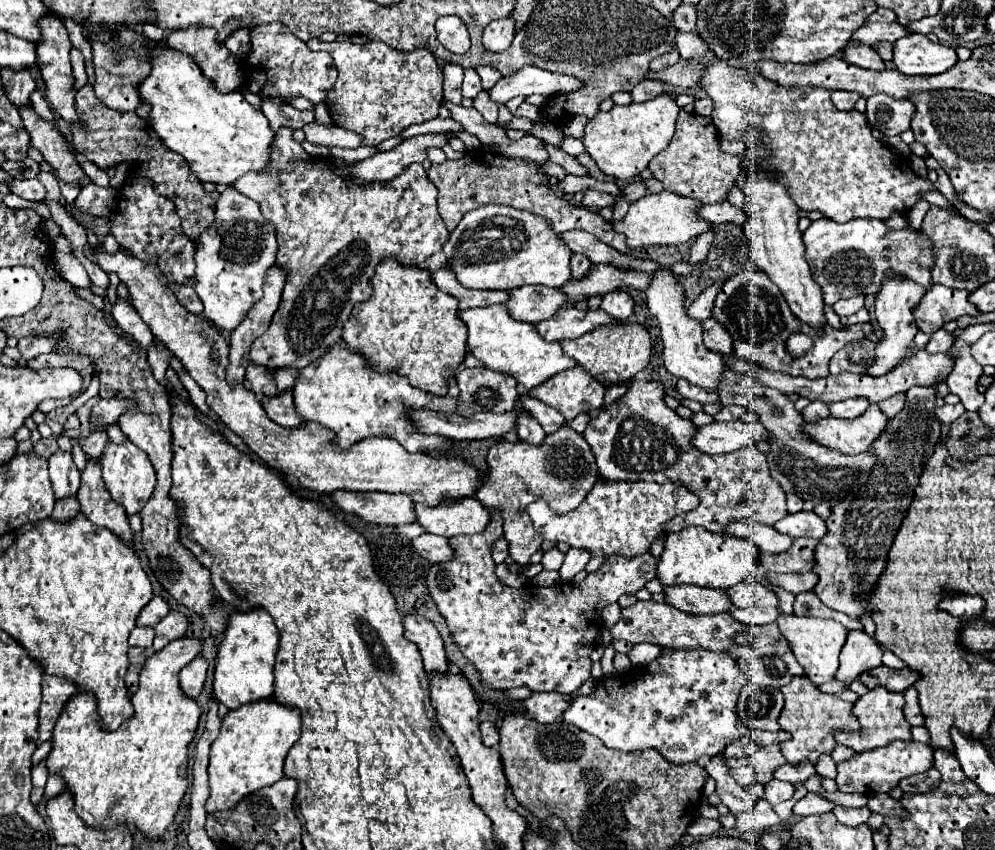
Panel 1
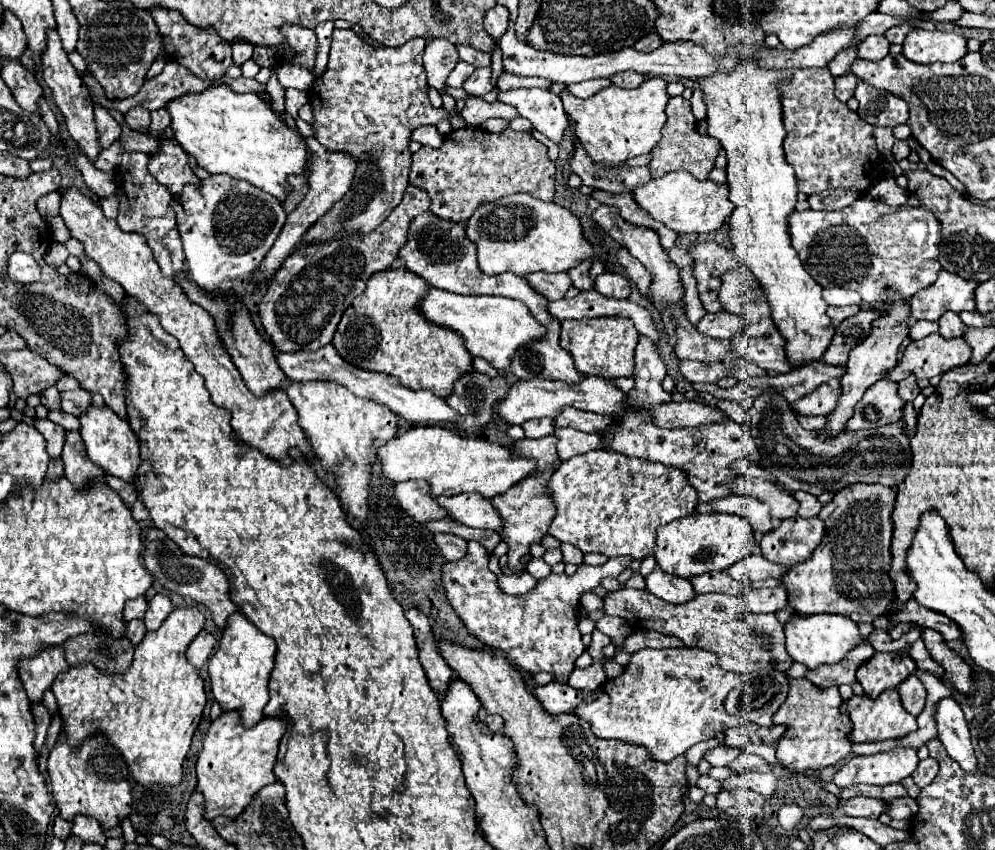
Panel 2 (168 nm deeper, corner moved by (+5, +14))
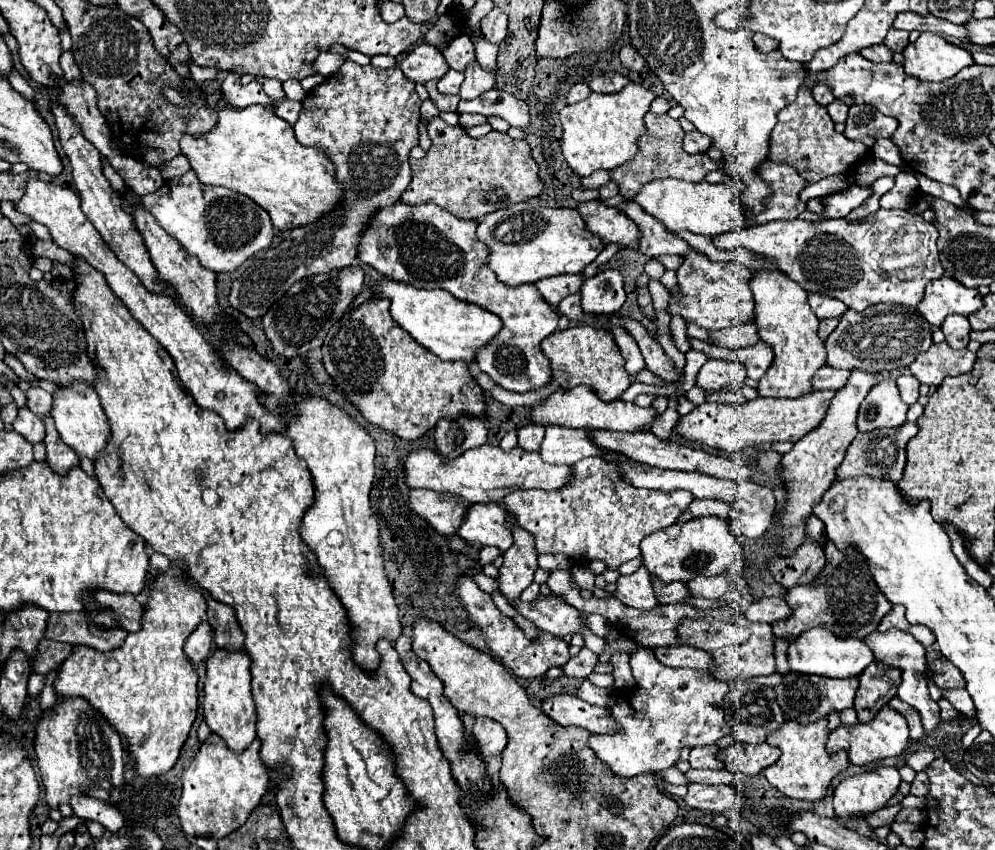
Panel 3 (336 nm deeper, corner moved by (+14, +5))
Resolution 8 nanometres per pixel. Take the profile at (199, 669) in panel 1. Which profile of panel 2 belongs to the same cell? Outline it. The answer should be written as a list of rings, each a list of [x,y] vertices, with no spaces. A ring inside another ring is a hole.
[[[207,630],[199,632],[199,636],[197,636],[197,638],[189,644],[189,648],[187,648],[187,654],[185,654],[187,662],[189,662],[191,666],[195,666],[197,670],[203,668],[205,662],[209,660],[209,656],[211,656],[211,652],[213,652],[215,642],[217,642],[217,640],[215,640],[215,636],[213,636],[211,632],[207,632]]]

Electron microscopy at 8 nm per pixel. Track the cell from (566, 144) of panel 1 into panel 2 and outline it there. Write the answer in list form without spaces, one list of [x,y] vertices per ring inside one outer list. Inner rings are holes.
[[[529,88],[529,90],[499,92],[499,100],[515,106],[519,114],[535,126],[535,130],[545,134],[555,144],[563,140],[567,114],[557,94],[545,92],[541,88]]]

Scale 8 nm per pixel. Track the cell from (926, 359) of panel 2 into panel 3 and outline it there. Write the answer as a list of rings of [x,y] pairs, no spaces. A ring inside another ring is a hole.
[[[946,341],[932,345],[926,353],[916,357],[910,365],[912,375],[926,385],[940,385],[944,377],[954,377],[960,373],[968,373],[976,361],[976,353],[968,349],[952,349]]]

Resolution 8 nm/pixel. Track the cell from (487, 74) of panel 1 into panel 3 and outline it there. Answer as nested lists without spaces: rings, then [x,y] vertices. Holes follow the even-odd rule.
[[[460,33],[458,37],[454,37],[454,41],[450,41],[446,45],[446,49],[442,51],[442,55],[444,55],[444,59],[446,59],[446,63],[448,63],[450,69],[464,71],[466,65],[470,61],[474,61],[474,45],[472,45],[472,41],[470,41],[468,35]]]

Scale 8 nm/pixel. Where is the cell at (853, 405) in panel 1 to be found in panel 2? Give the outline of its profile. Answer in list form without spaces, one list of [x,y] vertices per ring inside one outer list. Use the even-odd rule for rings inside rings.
[[[837,378],[821,384],[817,390],[813,390],[811,394],[807,394],[805,398],[793,402],[793,410],[797,414],[805,414],[805,416],[827,416],[835,410],[837,402],[841,396],[841,384]]]

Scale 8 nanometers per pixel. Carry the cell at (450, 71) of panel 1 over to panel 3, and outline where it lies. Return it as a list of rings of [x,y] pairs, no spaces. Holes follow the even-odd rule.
[[[418,45],[412,53],[408,53],[398,63],[398,67],[414,83],[426,83],[430,79],[440,79],[448,71],[448,65],[440,49],[432,45]]]

